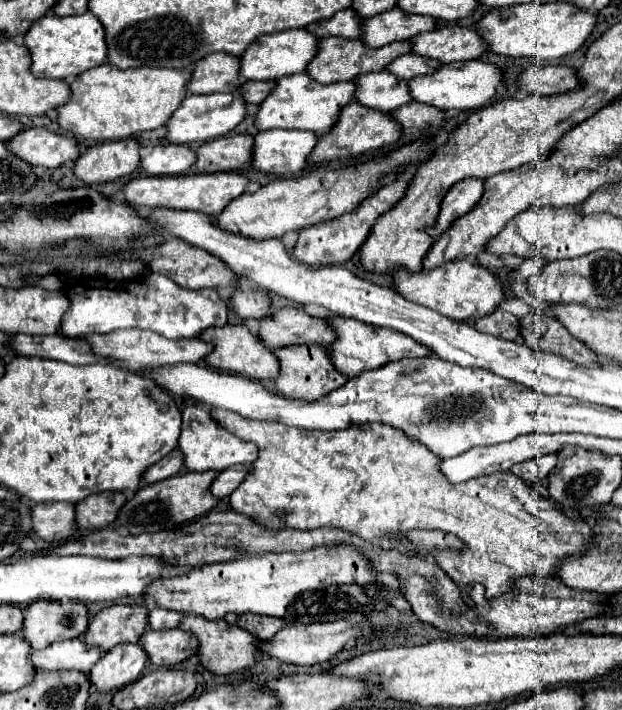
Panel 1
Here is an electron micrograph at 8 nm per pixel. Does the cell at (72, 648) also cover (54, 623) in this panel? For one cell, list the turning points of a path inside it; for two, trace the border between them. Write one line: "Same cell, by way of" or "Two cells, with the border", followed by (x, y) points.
Two cells, with the border (32, 650), (45, 649), (45, 647), (48, 647), (49, 645), (51, 645), (51, 643), (57, 641), (64, 641), (67, 639), (83, 637)

